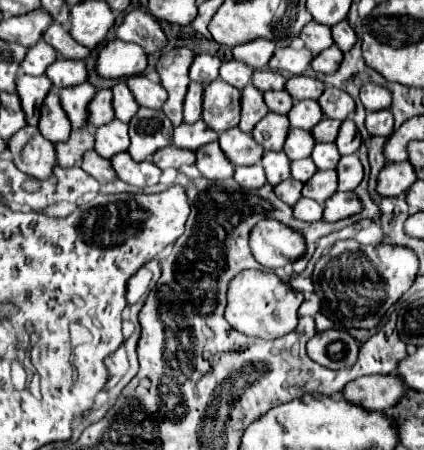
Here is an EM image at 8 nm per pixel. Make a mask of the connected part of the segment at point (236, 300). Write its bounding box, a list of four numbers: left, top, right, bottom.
[225,270,303,340]

